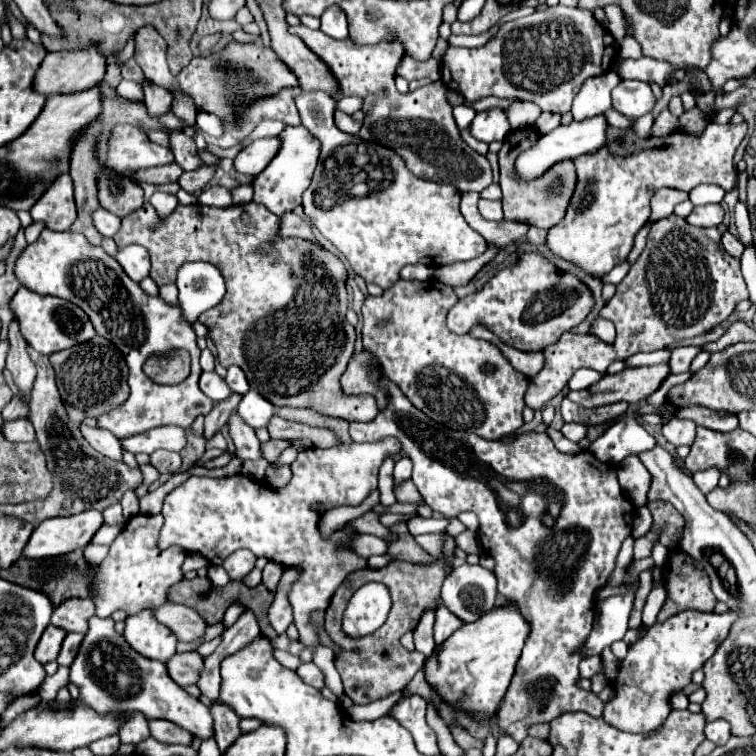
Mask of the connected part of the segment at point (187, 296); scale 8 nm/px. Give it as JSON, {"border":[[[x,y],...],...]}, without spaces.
{"border":[[[206,261],[184,263],[176,275],[176,287],[180,307],[190,323],[194,323],[200,313],[216,307],[226,293],[222,273]]]}

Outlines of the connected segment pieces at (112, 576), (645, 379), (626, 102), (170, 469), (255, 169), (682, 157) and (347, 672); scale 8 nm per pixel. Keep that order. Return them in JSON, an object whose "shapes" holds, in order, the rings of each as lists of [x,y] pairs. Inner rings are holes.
{"shapes":[[[[138,513],[132,517],[122,533],[110,545],[108,557],[102,561],[96,581],[94,581],[94,605],[98,617],[110,617],[116,609],[124,609],[128,615],[138,613],[148,607],[158,607],[166,601],[166,591],[176,585],[184,573],[182,563],[186,551],[180,547],[170,547],[166,551],[158,549],[158,533],[164,523],[164,517],[158,515],[144,515]]],[[[668,363],[624,369],[616,375],[604,375],[584,391],[570,391],[570,399],[582,407],[600,407],[618,401],[638,403],[652,395],[668,375]]],[[[620,81],[612,91],[612,107],[632,119],[652,111],[654,101],[654,93],[644,81]]],[[[156,451],[150,455],[152,465],[160,471],[160,473],[176,473],[182,467],[182,459],[178,453],[172,451]]],[[[280,137],[256,139],[238,153],[238,157],[234,159],[234,167],[238,173],[256,177],[274,159],[278,149],[280,149]]],[[[708,121],[706,129],[700,135],[688,135],[686,131],[672,131],[666,137],[662,137],[660,147],[652,147],[652,137],[640,139],[632,127],[628,129],[608,127],[606,145],[602,145],[592,155],[588,153],[584,157],[574,159],[578,183],[570,199],[566,217],[548,231],[550,251],[566,261],[580,265],[582,269],[586,269],[596,277],[604,277],[614,265],[626,261],[628,253],[634,247],[636,233],[648,221],[648,203],[658,189],[672,187],[680,191],[692,191],[696,185],[702,185],[702,183],[720,185],[724,191],[732,191],[736,187],[738,179],[736,179],[736,167],[734,167],[734,153],[742,143],[746,131],[748,131],[748,125],[744,121],[738,125],[732,125],[732,123],[720,125],[720,123]]],[[[392,561],[388,567],[384,569],[362,569],[362,571],[354,571],[352,575],[346,577],[346,581],[336,589],[330,607],[326,609],[326,633],[328,637],[340,645],[340,653],[335,659],[335,667],[342,677],[344,683],[344,693],[354,701],[354,703],[372,703],[378,699],[388,697],[394,691],[404,689],[410,679],[416,675],[416,671],[422,669],[424,665],[424,655],[418,651],[408,651],[402,647],[400,637],[408,631],[414,631],[422,613],[430,607],[436,607],[436,599],[440,597],[440,587],[444,581],[444,567],[440,561],[436,561],[430,567],[420,567],[420,565],[412,565],[406,561]],[[368,581],[380,581],[384,585],[390,587],[390,595],[392,595],[392,611],[390,617],[386,619],[384,627],[380,627],[376,633],[368,635],[368,637],[348,637],[342,633],[340,629],[340,621],[342,621],[342,613],[348,605],[348,599],[352,597],[352,593],[368,583]]]]}

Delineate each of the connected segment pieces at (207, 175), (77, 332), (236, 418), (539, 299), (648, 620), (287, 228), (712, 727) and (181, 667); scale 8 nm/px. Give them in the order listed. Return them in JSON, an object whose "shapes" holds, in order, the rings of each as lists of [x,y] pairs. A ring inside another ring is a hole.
{"shapes":[[[[202,167],[202,169],[196,169],[196,171],[186,171],[178,177],[178,185],[188,191],[188,193],[194,193],[198,189],[204,189],[206,183],[212,179],[214,175],[214,167]]],[[[20,287],[18,293],[12,297],[12,311],[20,323],[26,343],[44,355],[86,343],[96,335],[88,315],[78,305],[58,299],[58,297],[38,295],[26,287]]],[[[232,413],[232,417],[228,419],[228,429],[230,429],[230,437],[236,445],[236,457],[240,459],[262,459],[260,455],[260,441],[254,433],[254,429],[248,429],[248,425],[244,425],[244,421],[240,421],[240,415]]],[[[530,251],[522,253],[516,263],[498,271],[482,291],[459,299],[448,312],[446,324],[458,335],[468,333],[476,324],[484,325],[506,345],[520,351],[542,351],[558,341],[564,331],[578,327],[592,311],[592,305],[592,291],[574,273],[564,273],[538,251]]],[[[658,583],[658,585],[650,591],[650,595],[648,595],[648,599],[646,599],[646,605],[644,605],[644,613],[642,613],[644,625],[650,627],[650,625],[656,623],[656,617],[658,617],[660,609],[662,609],[662,603],[664,603],[666,597],[668,597],[668,593],[666,593],[666,589],[664,589],[664,583]]],[[[286,213],[282,217],[282,227],[280,227],[282,237],[300,237],[300,239],[310,239],[314,245],[320,245],[318,239],[312,233],[312,227],[306,219],[298,217],[296,213]]],[[[712,721],[706,725],[704,735],[708,741],[712,741],[714,745],[724,745],[730,739],[730,725],[726,721]]],[[[188,651],[188,653],[178,653],[174,655],[170,661],[166,661],[166,669],[168,675],[180,685],[194,685],[196,679],[202,673],[202,657],[196,651]]]]}

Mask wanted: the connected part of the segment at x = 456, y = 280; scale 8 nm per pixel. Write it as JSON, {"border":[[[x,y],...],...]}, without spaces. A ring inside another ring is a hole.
{"border":[[[488,245],[488,249],[482,253],[480,259],[472,259],[468,263],[454,263],[454,265],[446,265],[446,267],[436,267],[434,277],[438,281],[444,281],[444,285],[456,287],[456,285],[468,285],[470,279],[488,263],[492,261],[496,255],[496,247]]]}

